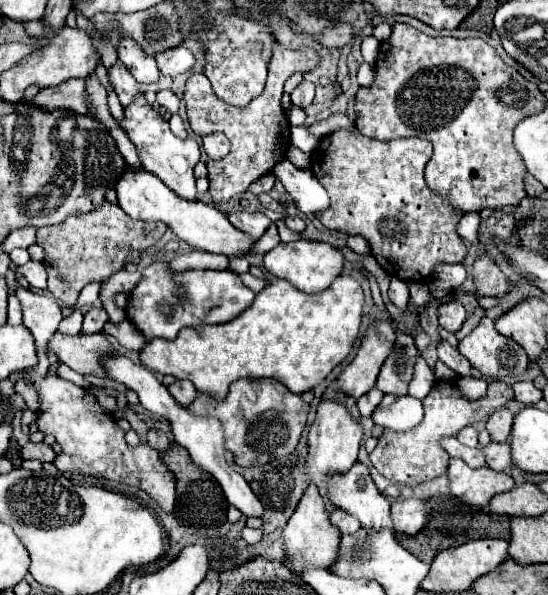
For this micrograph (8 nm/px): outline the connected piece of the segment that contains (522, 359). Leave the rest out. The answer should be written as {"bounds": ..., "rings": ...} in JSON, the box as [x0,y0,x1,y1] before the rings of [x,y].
{"bounds":[458,317,528,379],"rings":[[[482,317],[480,323],[472,329],[472,333],[460,341],[458,351],[472,363],[472,367],[476,367],[488,379],[506,379],[506,377],[520,375],[528,369],[526,351],[514,339],[500,335],[494,329],[494,321],[488,319],[488,317]]]}

